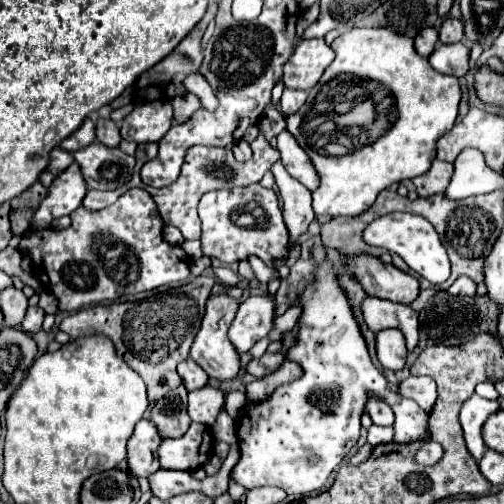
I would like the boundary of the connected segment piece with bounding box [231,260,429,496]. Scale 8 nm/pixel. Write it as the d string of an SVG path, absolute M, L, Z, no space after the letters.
M323 260L313 270L313 284L309 284L299 296L297 304L303 308L303 314L297 322L297 336L293 346L287 350L287 360L297 362L303 368L299 380L279 386L269 398L261 402L251 402L235 418L237 438L241 458L235 464L231 478L241 484L245 490L259 486L277 486L293 496L309 496L319 492L331 472L349 456L349 450L359 440L361 414L365 412L367 396L375 394L385 400L395 416L395 442L415 442L427 436L427 418L429 414L421 410L413 400L407 400L389 388L383 372L371 362L367 352L367 342L361 334L361 326L353 314L351 302L345 288L339 284L337 272L331 262Z

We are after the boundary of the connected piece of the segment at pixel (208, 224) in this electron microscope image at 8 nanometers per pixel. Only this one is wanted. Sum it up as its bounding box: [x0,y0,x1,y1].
[199,184,289,268]

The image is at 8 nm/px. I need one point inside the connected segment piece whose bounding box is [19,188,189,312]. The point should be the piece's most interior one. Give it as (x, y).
(90, 262)

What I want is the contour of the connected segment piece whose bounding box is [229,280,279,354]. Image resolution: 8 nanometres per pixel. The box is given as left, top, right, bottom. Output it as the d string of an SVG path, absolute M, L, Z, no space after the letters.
M279 280L269 282L269 296L253 296L239 304L237 316L229 328L229 340L239 354L249 352L273 326L275 306L271 296L277 292Z

